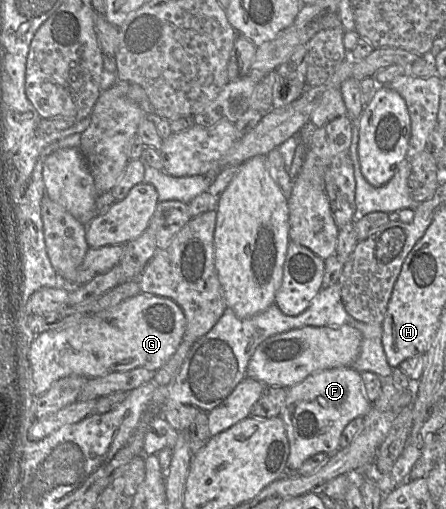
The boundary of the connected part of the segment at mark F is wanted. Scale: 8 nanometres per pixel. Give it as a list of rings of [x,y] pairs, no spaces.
[[[352,367],[323,370],[290,387],[280,413],[289,441],[287,465],[290,471],[297,472],[305,460],[317,453],[334,455],[341,448],[341,434],[346,425],[356,418],[363,418],[371,408],[372,403],[366,398],[361,375]]]

